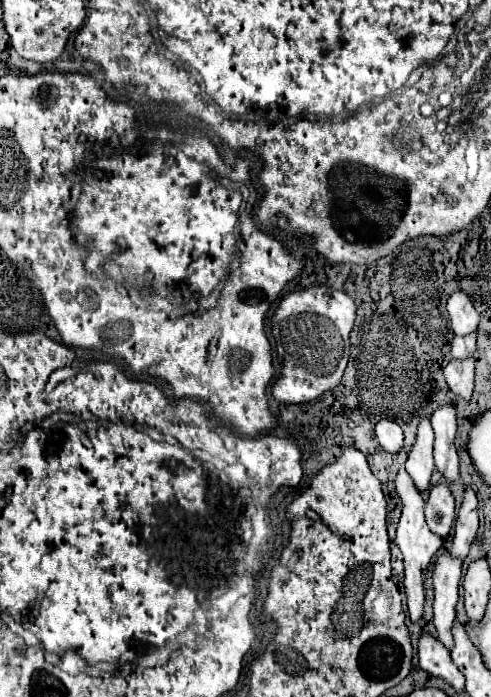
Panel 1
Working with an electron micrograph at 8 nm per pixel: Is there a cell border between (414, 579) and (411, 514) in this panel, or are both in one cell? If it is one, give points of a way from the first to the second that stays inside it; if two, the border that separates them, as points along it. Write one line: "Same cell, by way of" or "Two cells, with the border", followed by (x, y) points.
Same cell, by way of (413, 547)

